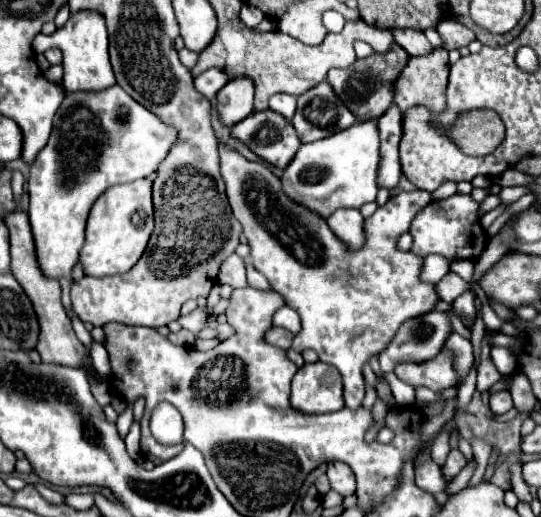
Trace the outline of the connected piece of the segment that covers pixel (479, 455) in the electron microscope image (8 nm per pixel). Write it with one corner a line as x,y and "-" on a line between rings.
478,438
470,443
473,449
474,459
477,461
477,468
468,482
468,486
475,486
482,481
488,460
492,451
492,447

